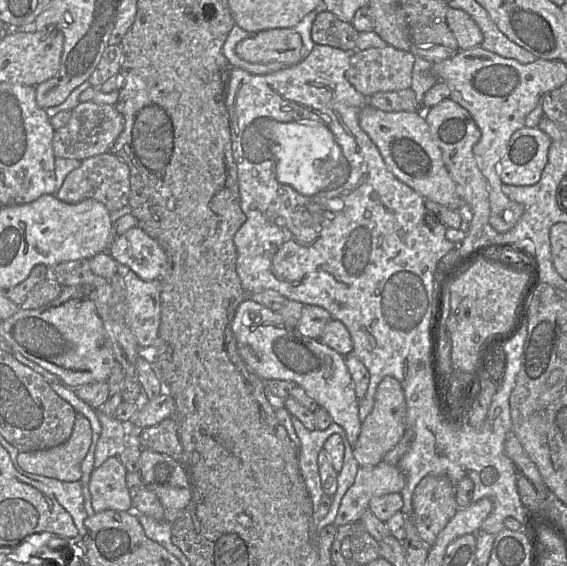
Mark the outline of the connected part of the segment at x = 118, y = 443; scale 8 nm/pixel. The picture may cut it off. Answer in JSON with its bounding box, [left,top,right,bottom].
[94,409,129,468]

